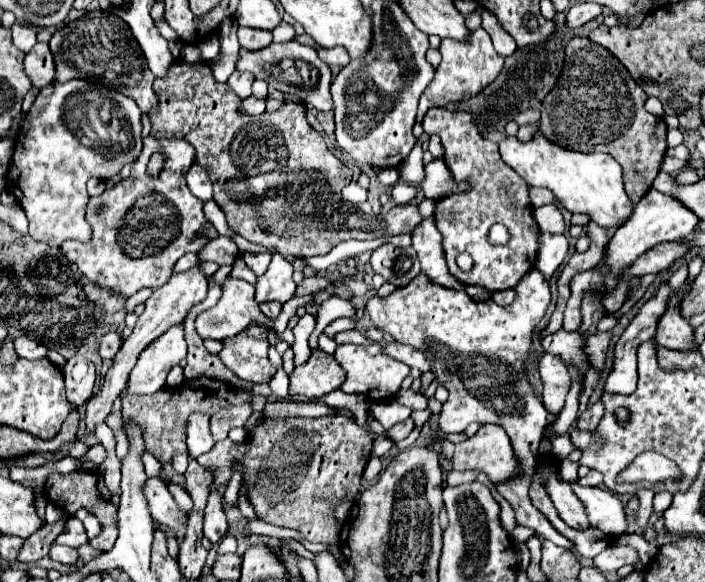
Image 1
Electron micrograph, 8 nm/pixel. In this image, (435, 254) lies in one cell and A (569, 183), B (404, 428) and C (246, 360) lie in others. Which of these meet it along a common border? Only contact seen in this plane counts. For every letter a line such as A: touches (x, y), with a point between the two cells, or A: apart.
A: apart
B: apart
C: apart

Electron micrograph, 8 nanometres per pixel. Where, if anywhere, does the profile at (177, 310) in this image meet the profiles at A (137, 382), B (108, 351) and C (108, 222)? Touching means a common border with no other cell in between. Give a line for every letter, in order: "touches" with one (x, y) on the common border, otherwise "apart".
A: touches (146, 348)
B: touches (119, 350)
C: touches (163, 284)

